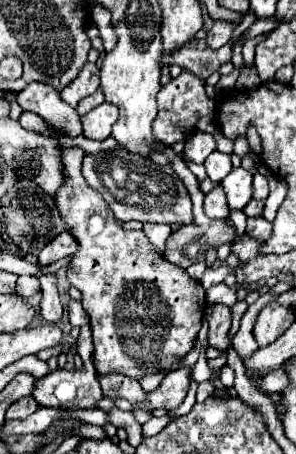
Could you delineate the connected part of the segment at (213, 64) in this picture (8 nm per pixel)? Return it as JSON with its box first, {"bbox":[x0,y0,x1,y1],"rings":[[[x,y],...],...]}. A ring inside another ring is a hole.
{"bbox":[163,44,233,80],"rings":[[[225,44],[223,48],[217,50],[199,50],[199,48],[189,48],[183,46],[177,50],[173,56],[163,56],[163,64],[179,64],[181,68],[189,68],[191,72],[199,74],[203,80],[209,78],[209,74],[217,72],[225,62],[231,62],[233,48],[231,44]]]}

